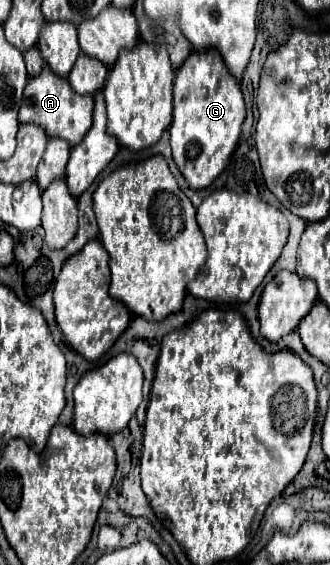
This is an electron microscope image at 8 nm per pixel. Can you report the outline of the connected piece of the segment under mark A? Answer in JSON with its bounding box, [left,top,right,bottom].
[19,66,95,146]

